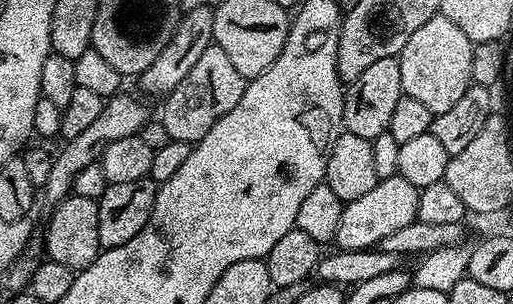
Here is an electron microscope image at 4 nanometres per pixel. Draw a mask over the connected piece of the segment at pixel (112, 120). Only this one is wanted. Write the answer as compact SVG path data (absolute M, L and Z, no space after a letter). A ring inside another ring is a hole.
M118 92L108 99L103 112L99 112L97 119L81 135L68 139L61 151L56 151L51 164L51 172L47 175L47 184L43 188L46 207L52 208L64 198L69 197L75 176L79 176L79 172L83 168L94 165L100 159L107 144L111 144L115 140L124 140L126 136L140 134L145 123L150 121L151 114L149 114L148 108L140 102L142 99L140 97L132 98L131 95L125 93Z

